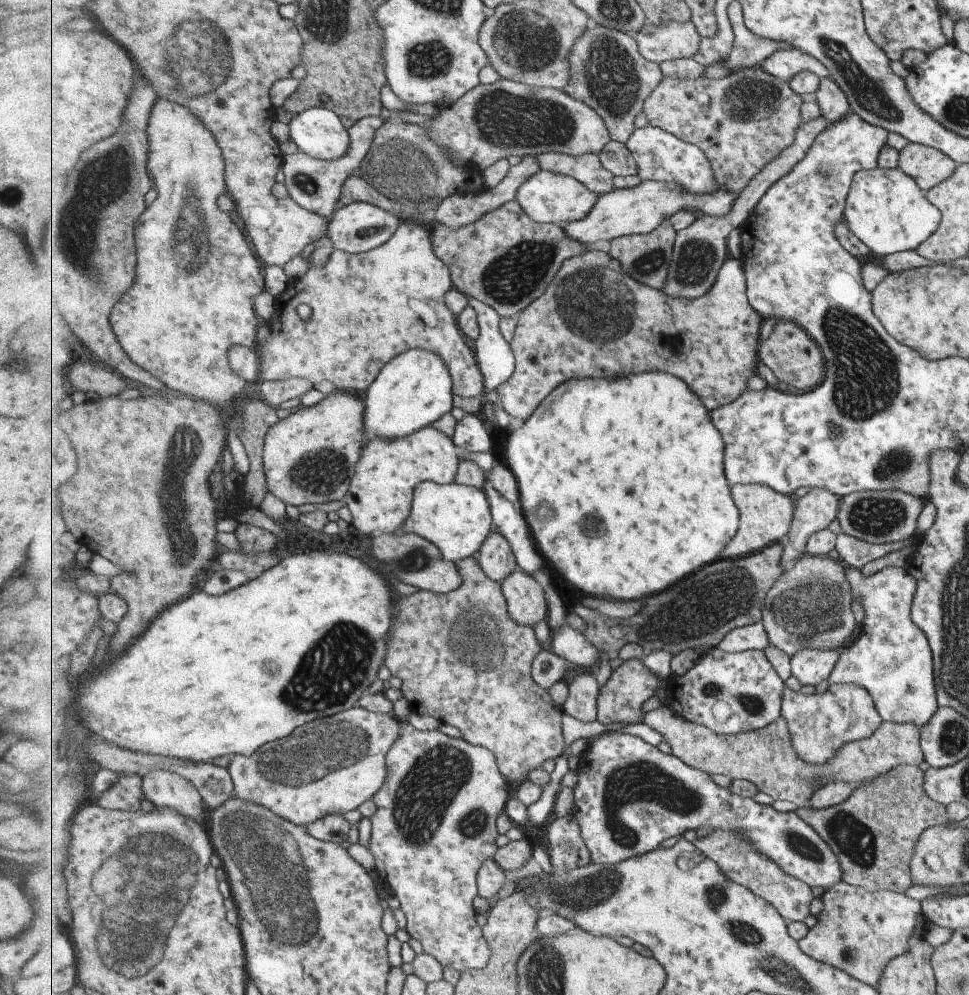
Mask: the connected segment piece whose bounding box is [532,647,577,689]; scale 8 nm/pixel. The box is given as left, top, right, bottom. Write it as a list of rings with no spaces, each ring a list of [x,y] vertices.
[[[547,647],[537,655],[533,663],[532,675],[537,679],[537,684],[543,689],[548,689],[555,682],[564,681],[568,673],[576,670],[577,664],[559,656]]]

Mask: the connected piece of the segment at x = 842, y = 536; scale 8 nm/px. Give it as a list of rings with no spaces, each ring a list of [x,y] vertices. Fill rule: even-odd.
[[[841,532],[836,535],[834,548],[839,558],[841,558],[847,566],[850,566],[851,570],[858,571],[867,565],[868,562],[875,561],[889,554],[891,551],[897,550],[905,545],[911,545],[913,542],[915,542],[915,540],[909,538],[898,543],[874,545]]]

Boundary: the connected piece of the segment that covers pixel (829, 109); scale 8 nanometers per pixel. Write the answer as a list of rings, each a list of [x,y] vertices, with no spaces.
[[[829,77],[819,78],[817,90],[813,94],[820,115],[826,120],[826,124],[840,121],[841,117],[847,116],[851,112],[845,95],[841,89]]]

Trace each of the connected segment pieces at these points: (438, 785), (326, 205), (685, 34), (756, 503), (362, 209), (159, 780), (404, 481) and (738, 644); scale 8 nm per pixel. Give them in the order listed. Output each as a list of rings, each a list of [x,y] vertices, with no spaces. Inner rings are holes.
[[[401,714],[402,731],[388,752],[388,778],[373,798],[377,808],[371,816],[372,835],[369,849],[375,860],[375,871],[388,882],[400,901],[407,918],[407,931],[444,967],[458,970],[482,969],[492,957],[492,946],[477,924],[474,900],[479,894],[477,872],[500,849],[496,820],[509,800],[507,780],[501,772],[496,754],[487,747],[473,746],[461,738],[451,738],[439,730],[419,731]]]
[[[390,112],[390,117],[386,120],[385,118],[379,117],[379,115],[369,116],[362,118],[355,126],[352,126],[348,129],[350,137],[352,138],[352,145],[349,149],[347,155],[343,158],[337,159],[336,161],[324,161],[323,159],[316,159],[308,154],[305,154],[303,151],[299,150],[295,154],[286,155],[284,157],[284,163],[282,166],[282,172],[284,173],[284,180],[287,185],[287,188],[290,192],[290,198],[293,199],[297,204],[300,204],[302,207],[307,207],[316,213],[325,215],[328,219],[331,218],[333,210],[335,210],[335,204],[339,202],[341,193],[343,192],[343,184],[345,181],[353,174],[355,168],[361,168],[362,162],[366,159],[366,156],[371,150],[373,141],[377,136],[377,131],[389,120],[396,117],[398,114]]]
[[[665,20],[658,25],[647,22],[634,36],[639,46],[639,54],[645,60],[657,64],[675,59],[695,58],[702,41],[702,36],[692,20]]]
[[[766,484],[732,485],[733,498],[740,507],[740,530],[731,542],[724,548],[725,554],[721,558],[737,558],[747,556],[773,543],[784,542],[792,529],[794,514],[796,513],[795,498],[775,490]]]
[[[356,202],[344,206],[331,219],[328,243],[335,249],[348,253],[366,253],[385,244],[400,228],[402,220],[395,213],[368,202]]]
[[[149,771],[143,775],[145,798],[155,806],[171,807],[203,823],[205,804],[195,785],[184,776],[171,771]]]
[[[433,426],[421,429],[419,433],[413,433],[409,437],[397,437],[396,440],[372,437],[364,445],[361,460],[357,463],[356,473],[352,480],[351,488],[343,499],[352,515],[352,523],[355,528],[373,539],[384,534],[391,534],[397,528],[402,528],[412,513],[416,486],[423,481],[433,481],[437,484],[452,483],[456,480],[460,469],[460,450],[452,437],[433,428]]]
[[[761,622],[732,630],[725,635],[719,648],[728,653],[738,653],[751,649],[765,651],[769,645],[771,645],[771,641],[767,629]]]

